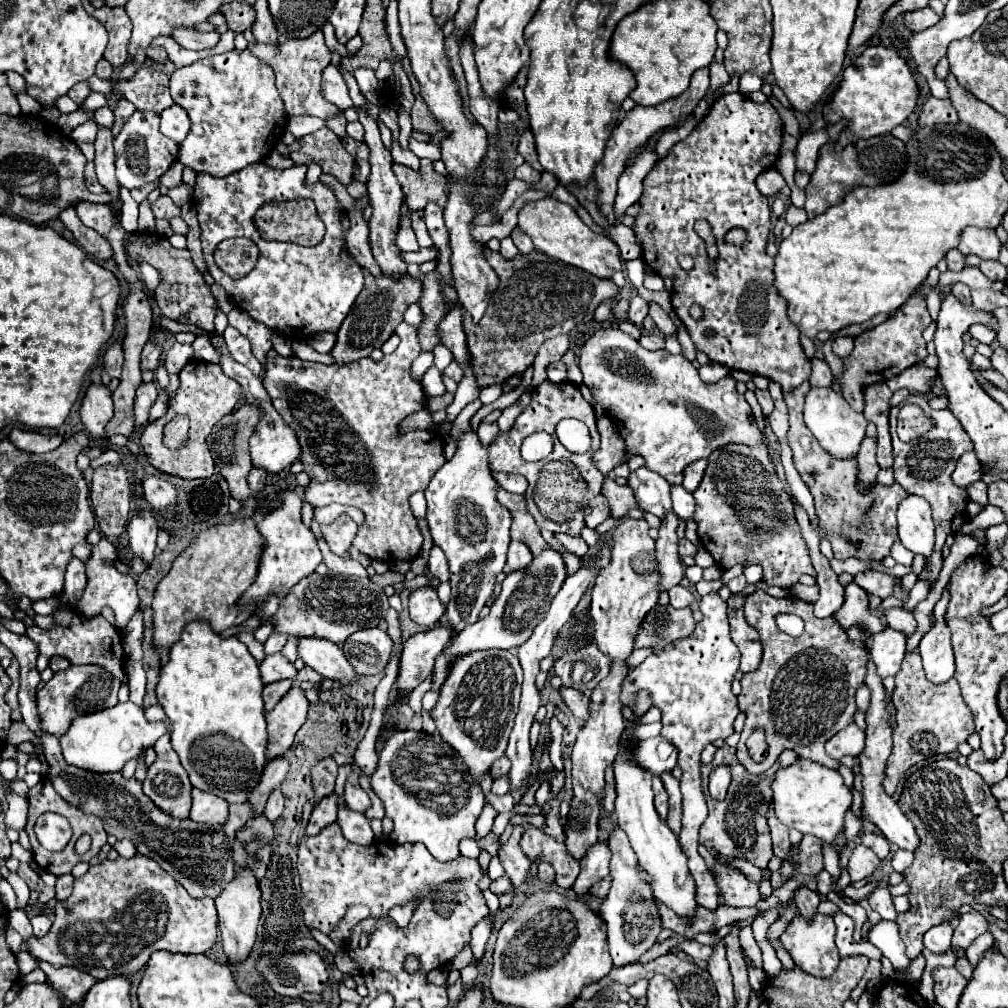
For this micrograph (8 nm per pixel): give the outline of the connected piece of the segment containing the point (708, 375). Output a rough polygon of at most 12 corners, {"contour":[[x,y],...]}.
{"contour":[[702,364],[698,372],[704,382],[716,382],[730,374],[726,366]]}

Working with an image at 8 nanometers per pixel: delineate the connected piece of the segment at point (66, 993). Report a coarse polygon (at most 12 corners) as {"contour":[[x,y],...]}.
{"contour":[[78,968],[44,970],[50,988],[70,1002],[82,1002],[96,982]]}

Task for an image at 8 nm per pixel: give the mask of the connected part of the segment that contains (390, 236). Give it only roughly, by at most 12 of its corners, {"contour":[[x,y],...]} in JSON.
{"contour":[[358,110],[370,146],[370,246],[384,276],[408,274],[396,246],[402,186],[374,118]]}

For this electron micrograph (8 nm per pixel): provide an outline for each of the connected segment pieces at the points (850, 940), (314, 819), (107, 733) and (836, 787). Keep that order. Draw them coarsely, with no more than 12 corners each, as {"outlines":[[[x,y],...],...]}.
{"outlines":[[[842,911],[834,915],[838,926],[836,946],[840,958],[880,958],[882,952],[870,942],[856,942],[851,918]],[[336,794],[314,804],[306,834],[316,836],[322,828],[336,822]],[[128,700],[78,716],[60,736],[68,764],[104,774],[166,732]],[[800,758],[776,772],[778,820],[824,842],[838,878],[834,842],[854,790],[838,770]]]}

